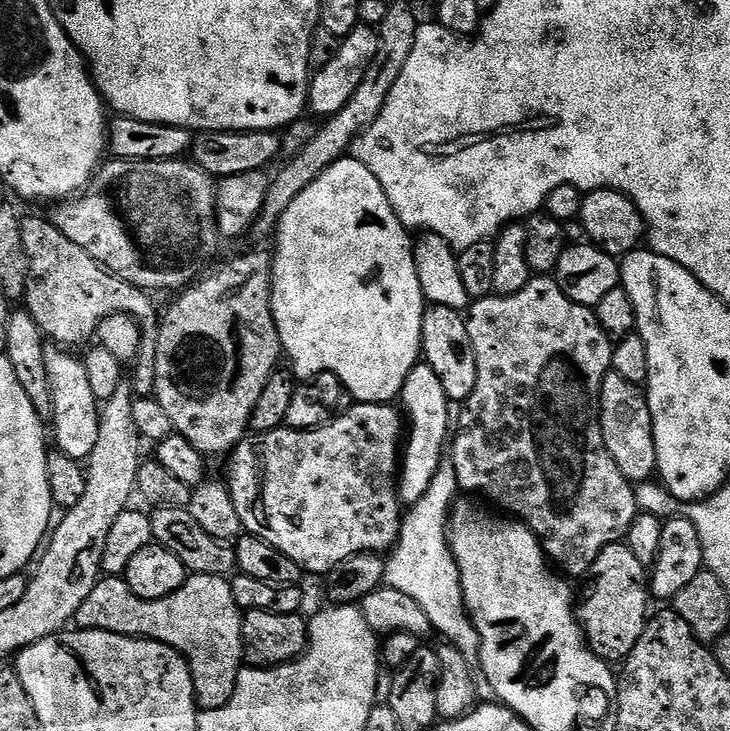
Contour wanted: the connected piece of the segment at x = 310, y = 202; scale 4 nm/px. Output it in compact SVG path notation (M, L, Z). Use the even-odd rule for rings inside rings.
M351 158L335 160L321 176L310 182L310 186L306 186L306 190L302 190L302 194L298 194L298 198L294 198L294 202L290 202L286 214L282 214L276 226L275 240L276 252L271 253L272 313L280 335L280 347L286 360L289 360L287 363L292 375L305 381L329 372L344 383L344 388L351 394L353 401L362 404L392 404L399 397L410 370L414 370L414 366L422 360L422 322L426 301L422 286L418 286L418 270L414 270L413 237L398 218L394 206L390 206L386 190L382 190L378 178L374 178L374 174L370 174L370 170L362 166L362 162Z

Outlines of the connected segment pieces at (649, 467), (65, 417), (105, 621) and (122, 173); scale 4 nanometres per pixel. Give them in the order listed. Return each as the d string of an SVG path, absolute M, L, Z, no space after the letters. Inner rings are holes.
M609 372L600 387L600 429L610 450L610 458L618 462L618 470L633 485L644 483L657 475L658 454L654 446L654 426L645 389L634 382L626 382L622 374Z
M60 346L46 347L46 374L50 374L52 391L52 419L50 428L56 431L55 447L70 458L87 461L90 450L98 439L100 408L90 390L90 381L86 378L86 366L79 355Z
M192 574L189 575L185 584L178 586L178 590L174 590L174 594L166 594L166 598L147 600L138 598L138 594L134 594L134 590L130 590L130 586L121 577L104 576L94 586L94 590L90 590L86 602L78 606L74 624L77 629L86 632L136 636L139 640L157 640L170 646L188 661L188 667L192 669L192 679L200 682L196 685L196 694L199 707L203 710L218 710L218 706L226 706L226 702L234 698L238 674L245 663L242 642L244 618L242 609L234 602L232 585L225 577Z
M112 158L97 171L94 183L87 191L77 195L75 198L69 199L67 202L57 203L53 207L56 209L50 213L50 219L52 225L58 231L66 234L66 238L70 238L70 242L82 246L82 250L86 250L86 254L90 254L90 258L94 258L99 264L103 264L119 280L125 280L145 290L153 290L152 288L176 288L175 290L180 290L193 283L201 275L202 269L200 267L207 262L208 256L215 254L216 247L222 244L220 225L216 219L217 187L217 181L213 176L192 163L191 159L188 158L178 160L118 160Z

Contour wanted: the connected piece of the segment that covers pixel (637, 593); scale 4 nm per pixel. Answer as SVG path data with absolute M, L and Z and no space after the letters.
M627 543L608 544L606 550L598 554L594 566L590 566L583 584L584 593L578 596L576 619L588 642L588 648L598 658L609 662L627 660L650 616L649 573L642 562L630 554Z

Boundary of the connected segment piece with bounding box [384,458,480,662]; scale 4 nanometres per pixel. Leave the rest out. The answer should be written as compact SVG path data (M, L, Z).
M445 458L441 460L434 478L430 478L426 494L422 494L422 498L403 513L400 536L384 561L384 584L402 590L402 594L410 594L410 598L414 598L414 602L418 602L418 606L431 616L433 629L437 633L440 631L447 643L458 646L468 660L476 662L480 658L480 639L464 604L460 571L448 542L448 517L452 514L452 505L457 503L459 492L454 462Z

